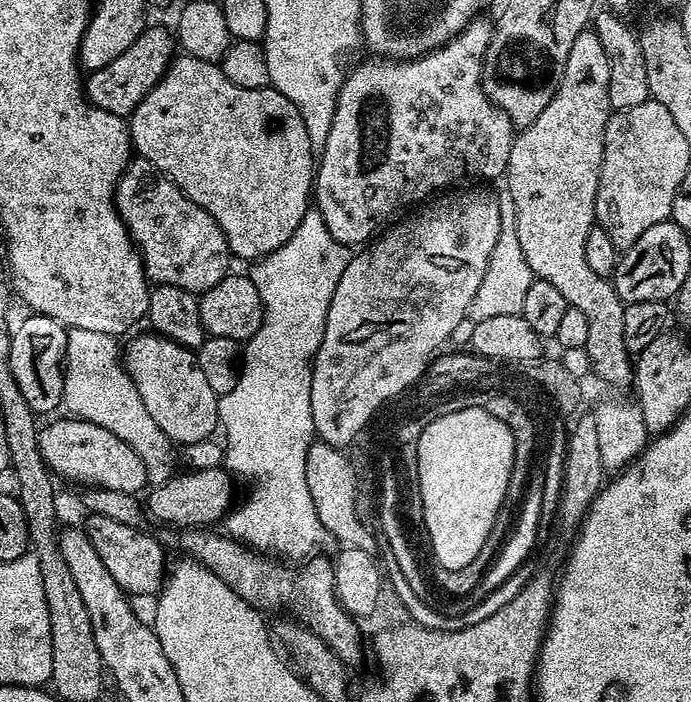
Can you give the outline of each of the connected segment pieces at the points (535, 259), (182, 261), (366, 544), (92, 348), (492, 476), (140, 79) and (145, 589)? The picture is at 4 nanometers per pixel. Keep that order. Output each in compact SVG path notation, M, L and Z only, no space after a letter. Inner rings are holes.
M586 30L574 38L574 46L570 46L570 55L566 58L566 70L560 79L558 90L554 98L550 98L550 106L530 122L530 126L519 129L515 133L512 149L510 150L510 162L506 173L508 180L508 196L510 206L516 212L516 225L518 226L518 243L522 245L522 255L526 257L526 263L530 266L533 277L537 280L550 282L550 286L558 286L558 291L562 293L562 298L566 298L568 307L574 310L582 310L586 317L588 337L584 349L588 352L588 357L592 363L591 375L597 376L604 384L609 384L612 388L624 388L633 383L634 380L634 360L626 350L626 338L622 338L625 303L616 293L616 285L609 278L598 278L594 270L590 270L590 265L586 262L586 236L596 224L596 195L598 194L598 182L600 181L600 171L602 170L602 154L604 153L604 135L606 134L606 122L613 111L610 106L610 58L606 58L606 50L602 50L602 42L598 42L598 34L595 30Z
M136 158L129 163L120 180L116 183L116 212L128 228L128 233L132 235L132 242L140 250L140 256L144 259L144 274L153 285L169 284L178 286L182 290L193 294L203 294L222 278L229 275L228 260L228 240L224 236L224 231L194 202L173 180L162 175L150 162Z
M316 440L307 450L306 460L306 484L310 489L310 496L314 501L314 508L318 513L318 520L322 526L326 527L329 537L338 540L345 547L360 549L372 555L375 555L380 548L380 542L377 535L365 524L360 513L360 507L356 502L357 478L354 474L353 466L345 451L330 446L328 443Z
M68 329L66 356L64 357L63 407L69 408L73 417L92 420L98 426L118 434L130 450L142 458L146 466L149 485L155 486L177 475L177 445L162 432L153 415L146 410L142 395L132 384L122 363L122 348L117 337L95 330Z
M475 406L470 409L458 410L457 413L446 414L434 418L432 422L424 430L422 430L421 440L418 442L418 478L421 479L422 502L425 506L425 522L426 528L429 530L430 542L433 543L434 558L441 564L442 568L450 571L462 570L464 566L470 566L470 562L481 559L484 543L488 540L488 535L492 532L492 527L496 524L496 515L499 514L500 508L505 507L504 496L508 493L508 483L510 482L510 470L514 462L514 438L510 434L510 430L502 422L498 422L498 418L494 418L494 414L488 412L487 407Z
M145 27L144 33L129 46L110 66L102 66L98 70L88 72L83 81L84 95L89 104L115 116L131 117L133 110L154 90L154 86L166 74L178 52L178 41L171 31L164 28Z
M97 512L91 513L87 518L89 520L83 521L82 527L90 538L90 546L98 550L98 558L102 558L106 570L110 570L120 589L132 596L159 593L166 579L165 545L157 537L156 541L154 537L147 536L147 531L114 522L114 518L102 518L102 514Z

